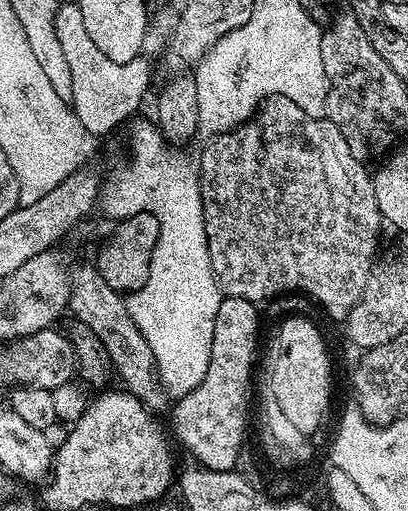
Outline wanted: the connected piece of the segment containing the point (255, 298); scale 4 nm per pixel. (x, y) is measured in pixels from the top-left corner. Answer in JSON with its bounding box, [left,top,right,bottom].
[200,94,384,320]

